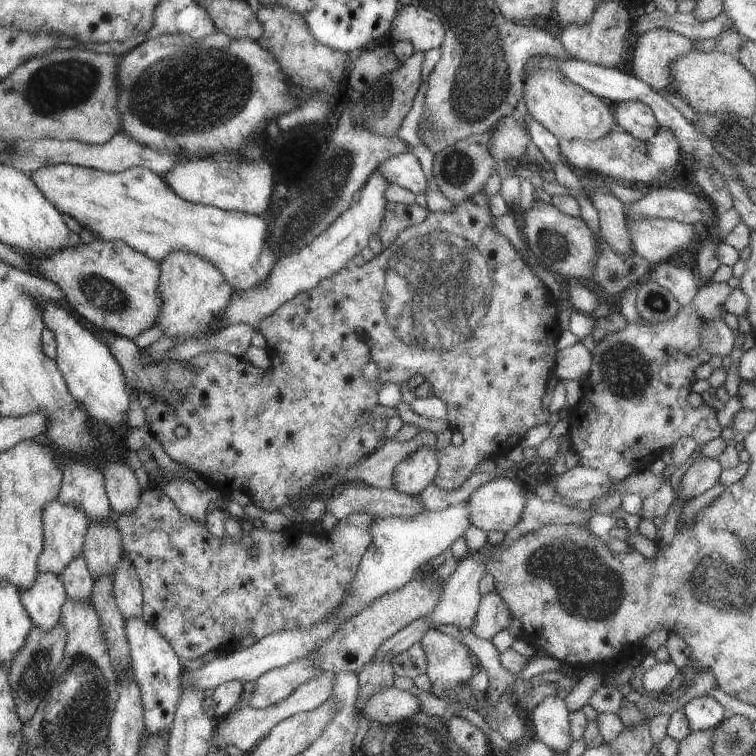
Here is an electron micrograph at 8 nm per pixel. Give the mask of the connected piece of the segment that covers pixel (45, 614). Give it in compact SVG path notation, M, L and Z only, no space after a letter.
M39 572L33 588L23 590L20 595L34 626L41 626L41 630L53 630L57 626L63 606L69 601L61 575L53 572Z

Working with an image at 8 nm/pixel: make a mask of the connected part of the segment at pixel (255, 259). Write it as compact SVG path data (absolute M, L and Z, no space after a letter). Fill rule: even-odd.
M59 163L45 166L30 175L39 186L39 190L45 194L45 198L48 198L49 202L61 211L61 214L73 216L95 238L109 242L124 242L127 246L133 247L133 250L148 255L157 263L173 250L191 252L217 267L232 290L255 288L257 284L267 279L269 272L277 263L273 249L267 248L267 232L265 232L265 222L261 220L261 216L233 211L225 212L215 207L187 202L177 196L163 182L160 175L153 171L131 167L121 172L103 172L79 165Z

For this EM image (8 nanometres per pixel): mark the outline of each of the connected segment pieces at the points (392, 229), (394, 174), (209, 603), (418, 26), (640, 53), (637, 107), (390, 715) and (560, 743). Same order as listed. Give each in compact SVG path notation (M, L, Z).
M387 201L383 220L379 223L377 236L381 247L387 248L401 230L423 222L428 214L428 210L421 208L416 203L404 205Z
M411 150L386 158L374 172L389 184L406 188L414 195L423 193L427 185L427 179Z
M151 485L148 490L141 492L139 502L137 502L137 506L135 506L133 512L125 512L125 514L120 514L116 517L115 526L120 531L121 547L125 552L125 556L131 562L131 566L135 568L137 578L140 582L142 590L141 618L143 618L143 622L147 622L149 626L153 626L155 630L164 636L178 658L193 660L193 658L201 657L206 652L209 652L209 650L226 653L233 649L248 647L260 641L264 636L275 634L275 632L279 632L280 630L296 628L305 628L307 630L309 626L321 622L345 598L345 592L352 585L355 572L357 572L358 561L362 560L362 554L365 552L367 546L369 546L369 542L371 542L371 532L369 532L371 518L372 515L357 513L345 516L345 518L338 520L332 529L321 532L319 538L317 538L317 544L319 546L317 548L309 548L309 550L303 550L301 546L295 545L293 539L289 539L285 532L267 531L261 526L254 526L250 532L242 532L239 537L230 536L224 531L223 538L215 538L215 536L207 532L207 529L201 523L193 522L193 518L181 514L176 504L168 495L163 494L161 489Z
M404 2L391 26L391 41L409 40L415 51L437 48L444 41L444 26L438 15Z
M667 28L643 32L635 36L631 74L654 90L673 93L669 64L694 50L694 41Z
M633 100L614 104L613 118L618 130L628 132L639 140L651 138L659 128L651 108Z
M391 687L369 696L361 708L361 715L379 724L390 725L400 720L409 721L419 710L421 704L417 696Z
M549 694L528 714L533 726L533 738L545 743L551 750L567 751L572 740L569 736L568 710L563 700Z

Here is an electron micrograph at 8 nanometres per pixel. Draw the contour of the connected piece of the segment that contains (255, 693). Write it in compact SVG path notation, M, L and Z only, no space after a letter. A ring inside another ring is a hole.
M297 659L279 668L267 670L253 681L249 708L263 710L274 703L287 698L297 686L307 682L313 676L319 676L324 670L317 670L311 660Z

